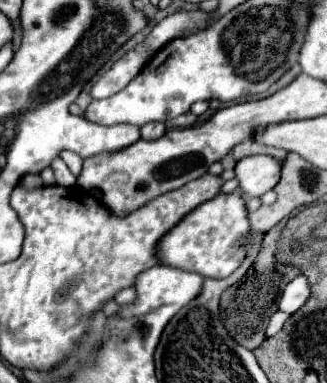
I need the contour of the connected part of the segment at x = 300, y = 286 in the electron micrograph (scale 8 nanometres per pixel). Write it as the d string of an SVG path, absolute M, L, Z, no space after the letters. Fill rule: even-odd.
M299 275L295 277L283 291L281 301L279 301L279 309L293 315L309 297L309 285L307 285L307 277Z

